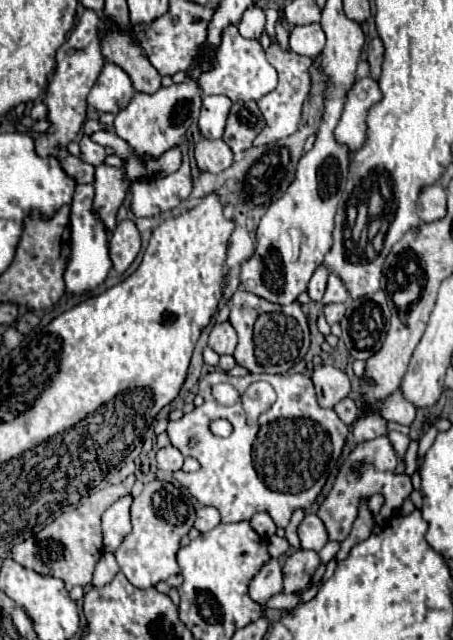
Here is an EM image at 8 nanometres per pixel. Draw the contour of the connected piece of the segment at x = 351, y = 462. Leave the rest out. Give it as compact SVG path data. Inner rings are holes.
M374 438L374 442L362 442L350 452L348 460L342 464L342 468L336 476L336 482L334 482L330 494L318 508L318 516L324 522L330 540L342 542L348 536L348 532L352 530L352 524L358 516L358 500L362 496L382 494L386 498L386 502L382 506L382 522L386 522L392 516L392 510L398 510L402 506L402 502L412 492L412 482L410 482L410 478L400 478L396 474L396 464L398 464L398 460L396 460L394 448L388 442L388 438Z

